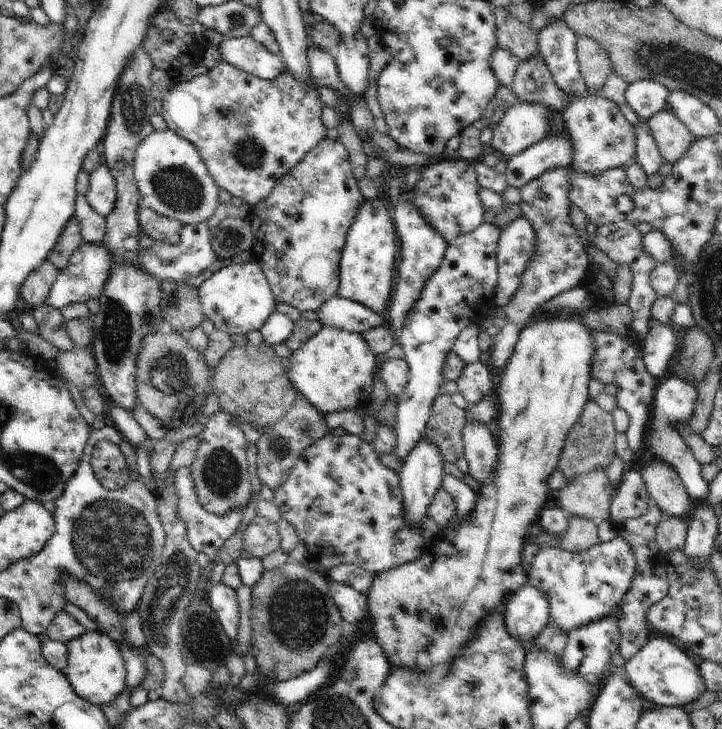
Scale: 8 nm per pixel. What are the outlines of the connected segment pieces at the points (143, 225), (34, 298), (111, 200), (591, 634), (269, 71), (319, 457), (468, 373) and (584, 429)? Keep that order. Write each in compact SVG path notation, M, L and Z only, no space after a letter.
M138 202L138 222L140 228L151 239L177 244L180 241L180 234L184 230L184 224L150 210Z
M44 260L40 264L39 268L36 268L24 280L20 289L20 296L26 304L29 304L32 308L40 307L44 305L44 300L48 298L48 294L56 282L56 278L59 274L58 268L52 262Z
M104 161L90 174L90 190L85 195L92 210L101 216L108 216L117 200L116 180Z
M610 614L594 620L588 626L584 624L580 628L574 628L567 634L568 640L560 666L568 672L576 672L587 678L601 676L614 652L620 648L618 620L620 618L617 614Z
M232 38L218 46L223 62L228 62L260 79L276 80L287 71L281 54L272 54L252 38Z
M329 432L312 444L296 460L284 478L284 484L274 490L273 502L280 509L282 517L292 524L310 556L329 571L338 564L354 564L376 576L390 568L399 568L402 564L418 560L426 545L422 528L414 530L404 520L398 472L384 466L373 444L364 442L356 435L347 433L340 437Z
M480 358L477 362L468 363L457 384L458 392L470 406L478 404L495 387L486 359Z
M588 400L584 411L576 424L568 432L557 469L564 474L568 482L576 480L576 476L584 476L596 468L606 470L615 458L616 430L610 412L602 410L594 400Z

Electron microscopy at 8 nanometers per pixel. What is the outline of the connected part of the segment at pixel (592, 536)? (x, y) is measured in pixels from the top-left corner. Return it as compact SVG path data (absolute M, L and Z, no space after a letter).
M569 516L568 528L560 539L560 547L572 554L587 552L592 546L601 543L598 536L598 521Z

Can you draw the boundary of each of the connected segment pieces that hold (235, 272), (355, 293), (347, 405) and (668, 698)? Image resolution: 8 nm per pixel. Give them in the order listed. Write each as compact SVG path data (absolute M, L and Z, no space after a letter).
M255 261L222 267L198 288L198 296L206 319L212 322L215 329L230 336L260 331L277 306L266 274Z
M378 198L365 200L352 227L348 230L346 243L342 248L337 297L360 302L376 314L385 314L393 297L394 254L398 249L398 232L382 200Z
M323 328L285 361L286 377L324 415L344 410L363 410L370 405L376 356L360 334L340 328Z
M653 634L630 661L624 664L624 675L636 693L662 707L683 707L698 700L705 692L705 681L700 674L699 659L668 636Z

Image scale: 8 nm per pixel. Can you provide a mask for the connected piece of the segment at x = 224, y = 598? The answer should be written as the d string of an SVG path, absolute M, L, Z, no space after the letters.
M221 581L212 585L208 592L208 600L214 614L216 614L226 636L233 643L238 639L239 604L235 590L228 588Z

